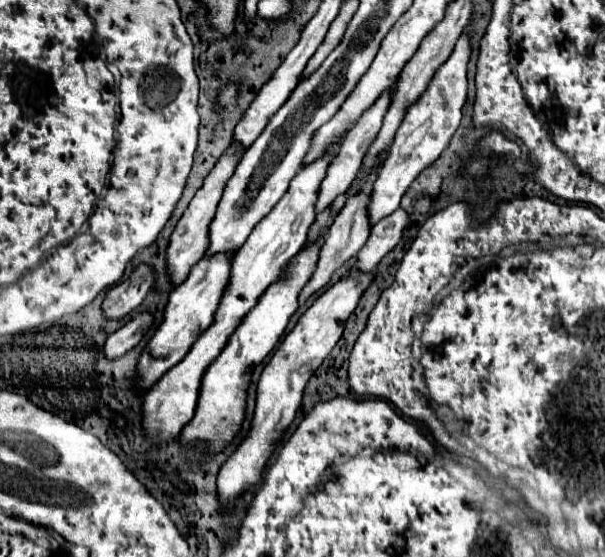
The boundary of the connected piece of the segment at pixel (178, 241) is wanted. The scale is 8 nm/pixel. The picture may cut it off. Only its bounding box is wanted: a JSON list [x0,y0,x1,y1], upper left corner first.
[167,149,241,285]

